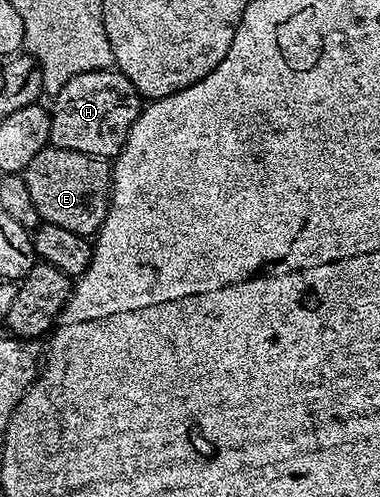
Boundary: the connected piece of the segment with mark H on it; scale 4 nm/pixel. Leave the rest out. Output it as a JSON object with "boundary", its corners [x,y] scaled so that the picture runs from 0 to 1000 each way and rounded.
{"boundary":[[[308,137],[245,141],[242,145],[221,145],[211,153],[189,153],[189,161],[179,161],[179,169],[168,169],[168,177],[158,177],[158,185],[139,191],[137,205],[142,205],[142,213],[129,215],[129,292],[189,306],[221,306],[232,314],[282,322],[308,318],[316,304],[332,296],[337,266],[363,239],[363,223],[379,211],[379,199],[347,169],[347,161],[337,161],[337,153],[326,153]]]}

